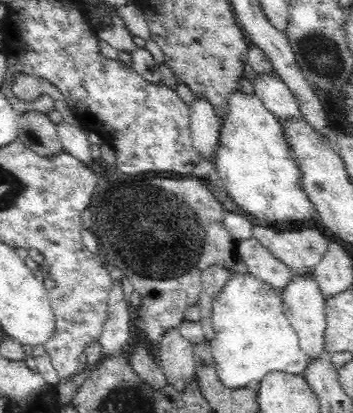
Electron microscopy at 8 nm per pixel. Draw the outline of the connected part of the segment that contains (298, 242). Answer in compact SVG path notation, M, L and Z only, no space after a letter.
M254 225L251 238L284 264L294 277L312 276L328 250L328 239L316 228L280 231Z

